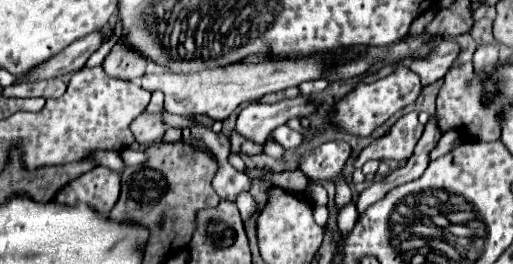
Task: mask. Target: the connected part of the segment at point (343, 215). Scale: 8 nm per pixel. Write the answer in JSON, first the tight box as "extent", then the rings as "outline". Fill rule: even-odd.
{"extent":[338,202,358,232],"outline":[[[348,202],[340,208],[338,212],[338,228],[344,232],[350,232],[352,230],[352,224],[356,222],[356,216],[358,216],[358,210],[356,210],[356,204],[354,202]]]}

